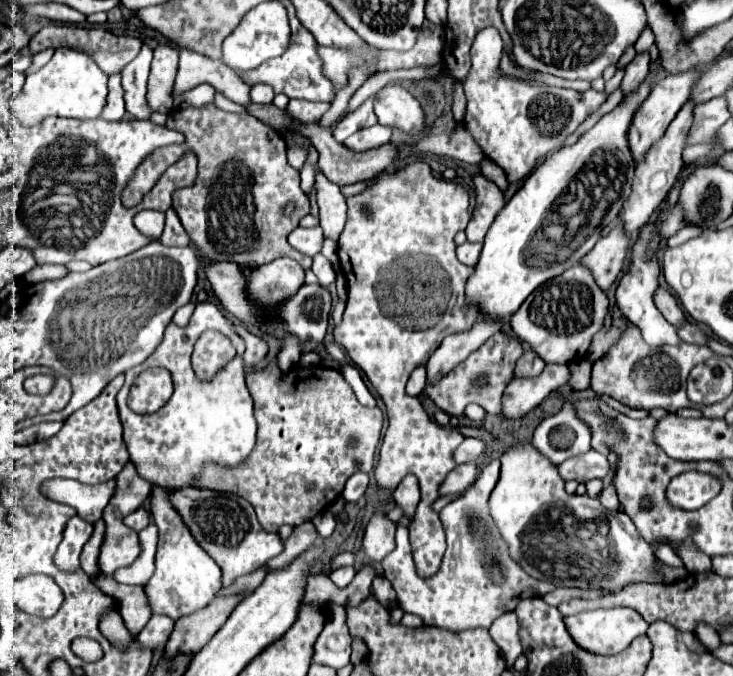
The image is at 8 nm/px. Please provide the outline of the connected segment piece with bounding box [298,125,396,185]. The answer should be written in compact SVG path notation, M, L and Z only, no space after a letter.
M300 125L298 127L302 135L308 135L312 139L312 145L316 151L320 151L320 169L322 173L336 185L352 185L352 183L358 183L358 181L366 181L366 179L372 179L376 177L378 173L386 171L394 161L396 161L396 147L394 145L382 145L378 149L372 149L372 151L364 151L364 153L352 153L348 151L342 143L336 143L336 139L332 137L332 131L330 129L322 129L320 125Z

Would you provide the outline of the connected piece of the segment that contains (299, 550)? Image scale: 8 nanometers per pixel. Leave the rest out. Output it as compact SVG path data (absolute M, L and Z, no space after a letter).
M304 523L304 525L296 527L294 533L290 535L290 539L284 541L284 551L266 563L266 571L270 573L270 571L282 569L284 565L288 567L296 557L300 557L304 551L308 551L316 541L318 541L318 533L312 523Z

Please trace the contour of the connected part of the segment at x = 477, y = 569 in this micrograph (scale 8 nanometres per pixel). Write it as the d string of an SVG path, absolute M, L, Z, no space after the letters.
M492 459L480 469L472 487L468 487L464 495L450 501L440 511L440 519L444 519L448 549L436 575L428 579L418 576L412 556L409 529L404 525L400 525L396 531L396 549L380 563L386 579L392 583L398 595L398 603L402 605L402 609L406 613L420 615L426 625L450 631L462 631L468 627L488 629L494 619L516 609L516 599L522 599L526 595L544 597L554 589L552 583L532 579L510 557L506 541L502 541L500 533L494 529L496 525L488 509L488 497L498 481L498 473L500 461Z

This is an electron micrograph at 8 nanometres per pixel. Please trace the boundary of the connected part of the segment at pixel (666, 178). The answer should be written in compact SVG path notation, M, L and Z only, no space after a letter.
M688 101L680 113L674 117L674 121L670 123L670 127L666 129L664 137L646 153L644 161L638 163L636 175L634 175L634 183L632 183L632 193L630 197L624 201L624 207L620 211L620 221L624 231L630 235L634 231L638 231L642 225L648 223L648 219L654 215L654 211L664 203L668 191L672 189L680 169L682 169L682 151L684 151L684 143L686 143L686 135L692 123L692 109L694 105Z

